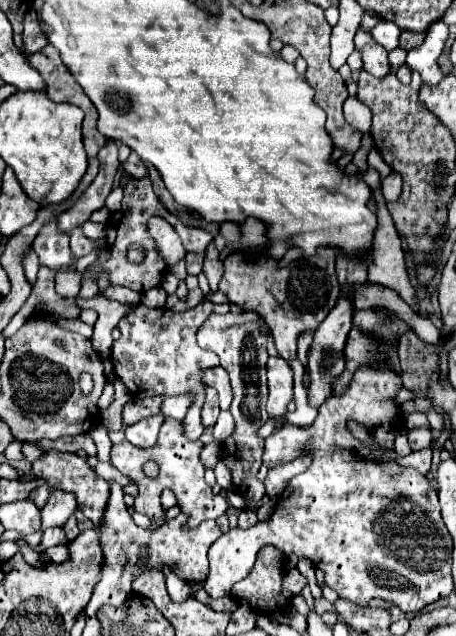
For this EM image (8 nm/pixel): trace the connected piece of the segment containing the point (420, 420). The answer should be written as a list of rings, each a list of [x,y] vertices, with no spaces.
[[[411,413],[404,418],[405,427],[408,429],[420,427],[420,426],[429,426],[427,416],[421,413]]]

